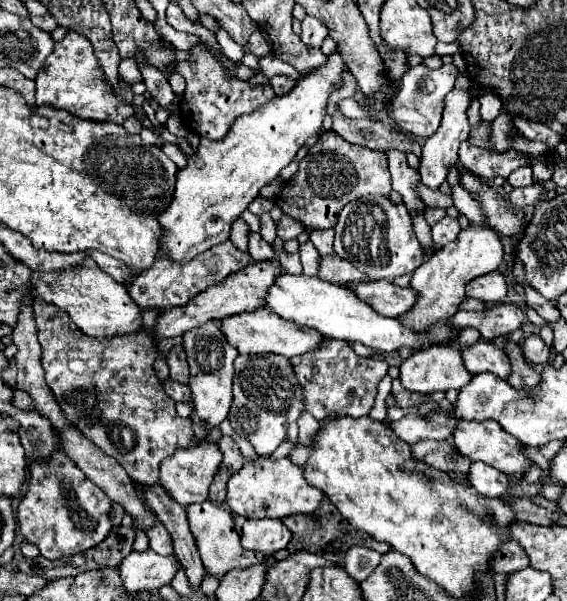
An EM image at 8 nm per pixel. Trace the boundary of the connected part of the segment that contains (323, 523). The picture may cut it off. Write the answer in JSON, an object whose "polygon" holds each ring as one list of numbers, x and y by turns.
{"polygon":[[324,500,324,502,320,504,320,508,318,508,316,512,312,512,312,514,288,516,288,518,282,520,282,522,284,522,286,528,292,532,292,540,290,540,290,544,288,544,288,552,306,550,306,552,314,552,314,554,318,554,318,556,324,556,324,558,330,560,330,562,342,564,342,558,344,558,346,550,348,550,350,546,356,546,356,544,362,544,362,546,366,546,366,548,372,548,372,550,376,550,376,552,380,552,380,554,384,554,384,552,390,550,390,544,378,542,378,540,374,540,372,536,368,536,366,532,352,528,352,526,342,518,342,514,334,508,334,504,328,502,328,500]]}

